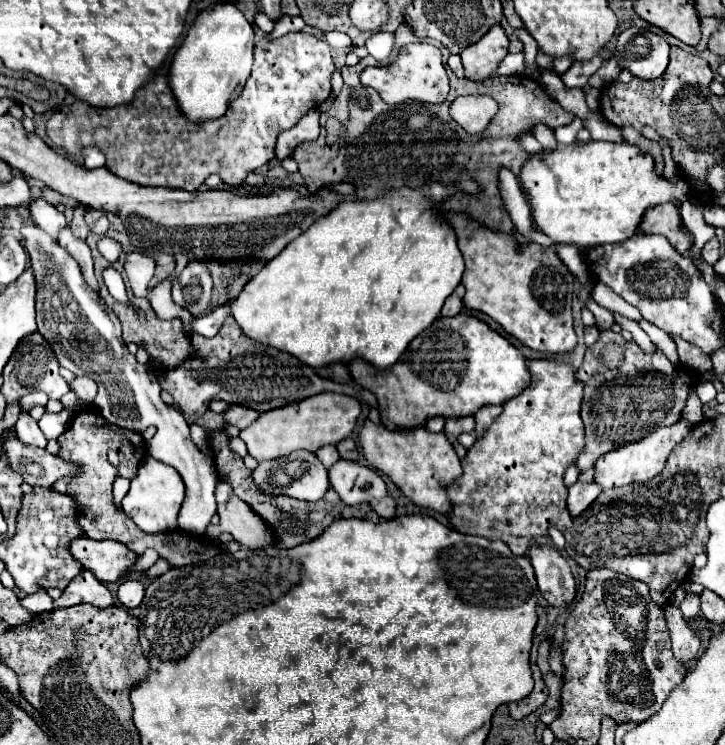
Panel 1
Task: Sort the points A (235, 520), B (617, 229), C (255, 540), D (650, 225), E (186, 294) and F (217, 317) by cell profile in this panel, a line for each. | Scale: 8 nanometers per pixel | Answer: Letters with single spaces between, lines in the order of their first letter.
A C
B
D
E
F

